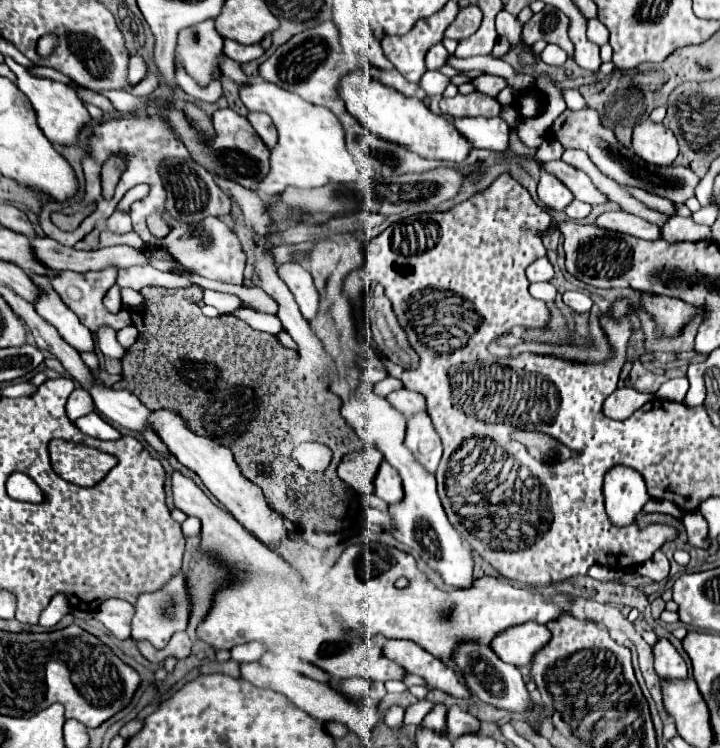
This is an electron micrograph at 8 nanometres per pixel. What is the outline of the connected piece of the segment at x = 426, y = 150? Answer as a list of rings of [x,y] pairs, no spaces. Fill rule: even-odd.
[[[358,70],[342,78],[342,84],[338,88],[348,112],[362,122],[362,126],[374,134],[376,138],[394,142],[404,146],[406,150],[418,154],[426,160],[442,160],[442,162],[464,162],[472,150],[472,144],[468,144],[468,138],[464,138],[452,120],[444,116],[432,114],[422,100],[406,98],[394,88],[388,88],[374,78],[370,78],[366,72]]]

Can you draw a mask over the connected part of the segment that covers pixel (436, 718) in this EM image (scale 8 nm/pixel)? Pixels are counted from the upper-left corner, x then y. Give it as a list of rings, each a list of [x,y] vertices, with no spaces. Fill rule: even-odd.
[[[436,702],[434,708],[426,714],[426,718],[422,720],[424,726],[432,728],[432,730],[438,730],[438,732],[446,732],[444,730],[444,714],[446,714],[446,706],[442,702]]]

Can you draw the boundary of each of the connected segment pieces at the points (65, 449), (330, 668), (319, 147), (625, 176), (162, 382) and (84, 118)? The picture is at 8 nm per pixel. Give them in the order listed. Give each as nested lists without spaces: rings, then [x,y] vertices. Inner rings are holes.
[[[52,440],[48,450],[56,474],[82,487],[100,482],[102,476],[116,464],[116,458],[110,454],[66,440]]]
[[[174,472],[172,474],[172,492],[174,492],[174,506],[178,510],[182,510],[186,516],[196,516],[202,522],[200,552],[210,556],[218,566],[222,566],[230,572],[230,578],[214,592],[210,612],[206,614],[206,618],[202,620],[202,624],[198,628],[198,634],[202,636],[202,640],[206,640],[214,648],[230,650],[236,644],[260,640],[268,646],[270,652],[296,652],[298,658],[316,664],[318,668],[326,670],[334,678],[362,676],[368,680],[386,682],[390,678],[402,680],[404,670],[398,664],[394,664],[392,660],[388,660],[378,646],[368,642],[368,636],[372,636],[372,634],[382,632],[386,638],[414,640],[424,650],[434,654],[436,658],[450,660],[450,654],[452,654],[456,642],[460,642],[464,638],[476,638],[478,642],[492,642],[494,636],[498,636],[500,632],[504,632],[512,626],[520,626],[530,620],[534,620],[538,624],[546,624],[546,622],[558,618],[562,612],[570,612],[570,598],[564,598],[564,594],[562,594],[562,600],[552,600],[550,596],[546,600],[546,596],[542,596],[540,592],[532,592],[526,588],[514,588],[510,584],[500,582],[494,576],[478,578],[474,582],[474,586],[468,590],[442,592],[442,590],[434,588],[422,576],[422,572],[416,568],[416,560],[410,554],[400,552],[400,550],[380,544],[380,542],[352,544],[344,550],[338,564],[332,566],[332,568],[336,568],[336,570],[332,570],[332,574],[334,572],[342,574],[344,568],[348,568],[348,592],[346,592],[346,584],[342,584],[340,588],[336,586],[336,594],[334,594],[334,586],[330,586],[330,590],[324,592],[324,600],[322,600],[322,596],[318,596],[320,602],[314,602],[312,594],[300,594],[300,598],[296,598],[296,610],[292,610],[292,582],[294,582],[296,572],[290,568],[290,564],[286,564],[282,558],[276,556],[276,552],[266,548],[246,528],[242,528],[240,522],[236,522],[236,518],[228,510],[216,506],[194,484],[194,480],[182,476],[180,472]],[[398,578],[406,578],[408,586],[396,588],[394,584]],[[450,606],[454,608],[452,616],[448,620],[440,620],[438,612],[444,608],[450,608]]]
[[[254,78],[248,84],[242,84],[240,100],[250,112],[268,114],[278,128],[278,144],[272,150],[272,166],[268,176],[258,184],[258,192],[272,198],[286,186],[316,188],[328,182],[358,180],[358,166],[354,156],[346,148],[344,128],[330,108],[306,102],[298,94],[288,92],[264,78]]]
[[[582,108],[580,112],[570,112],[564,110],[556,122],[550,126],[548,130],[550,138],[558,138],[562,142],[564,148],[578,148],[584,150],[590,160],[600,168],[602,174],[606,174],[608,178],[616,180],[618,184],[628,184],[628,186],[636,186],[648,192],[654,192],[662,198],[668,198],[672,202],[686,202],[690,196],[694,196],[694,186],[698,184],[698,176],[682,166],[652,166],[646,164],[644,160],[636,158],[636,154],[632,154],[632,150],[620,146],[616,142],[616,138],[612,136],[612,130],[604,130],[600,126],[600,118],[596,116],[596,110],[590,108]]]
[[[152,288],[142,290],[142,294],[144,304],[130,308],[132,322],[138,326],[140,336],[122,358],[122,380],[114,384],[114,388],[132,388],[140,402],[144,402],[144,406],[148,406],[150,410],[174,410],[184,418],[186,426],[194,434],[210,436],[214,442],[228,446],[244,476],[262,486],[268,502],[272,502],[272,506],[284,518],[296,522],[294,526],[300,532],[340,532],[346,516],[350,514],[356,492],[338,478],[336,466],[346,452],[360,450],[360,446],[364,446],[362,438],[342,418],[340,398],[336,400],[336,394],[332,394],[324,386],[324,382],[316,378],[316,372],[300,362],[298,352],[282,348],[272,334],[258,332],[234,316],[206,318],[198,306],[198,302],[202,300],[200,288]],[[302,442],[320,442],[334,450],[334,458],[324,472],[306,472],[300,464],[296,464],[296,460],[292,458],[292,448]],[[256,466],[268,466],[270,472],[258,472]]]
[[[6,58],[8,68],[16,74],[16,86],[28,96],[28,100],[32,102],[36,114],[38,114],[38,124],[42,128],[42,132],[46,134],[46,138],[52,144],[60,144],[60,146],[78,146],[80,142],[80,132],[82,128],[92,120],[90,112],[86,110],[86,104],[76,96],[76,92],[72,88],[68,88],[62,82],[54,82],[48,78],[36,78],[32,76],[24,66],[16,64],[12,58]]]

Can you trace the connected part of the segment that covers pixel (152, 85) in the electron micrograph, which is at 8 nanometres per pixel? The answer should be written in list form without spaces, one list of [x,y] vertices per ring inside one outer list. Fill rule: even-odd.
[[[146,74],[146,78],[140,80],[136,86],[132,86],[130,92],[132,92],[134,96],[148,96],[148,94],[152,94],[158,86],[160,86],[158,76],[156,76],[156,74]]]

